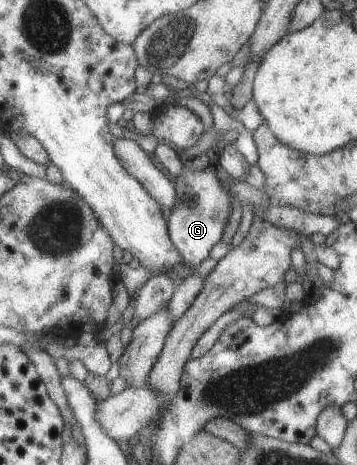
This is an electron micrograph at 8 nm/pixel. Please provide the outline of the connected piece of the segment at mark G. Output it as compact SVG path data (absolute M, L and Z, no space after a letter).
M187 162L185 172L174 179L180 201L170 216L170 231L175 244L184 256L188 270L189 266L198 267L211 257L213 249L222 242L225 230L233 218L233 210L235 210L233 202L236 197L231 190L231 184L223 182L219 170L211 164L202 168L194 162Z

